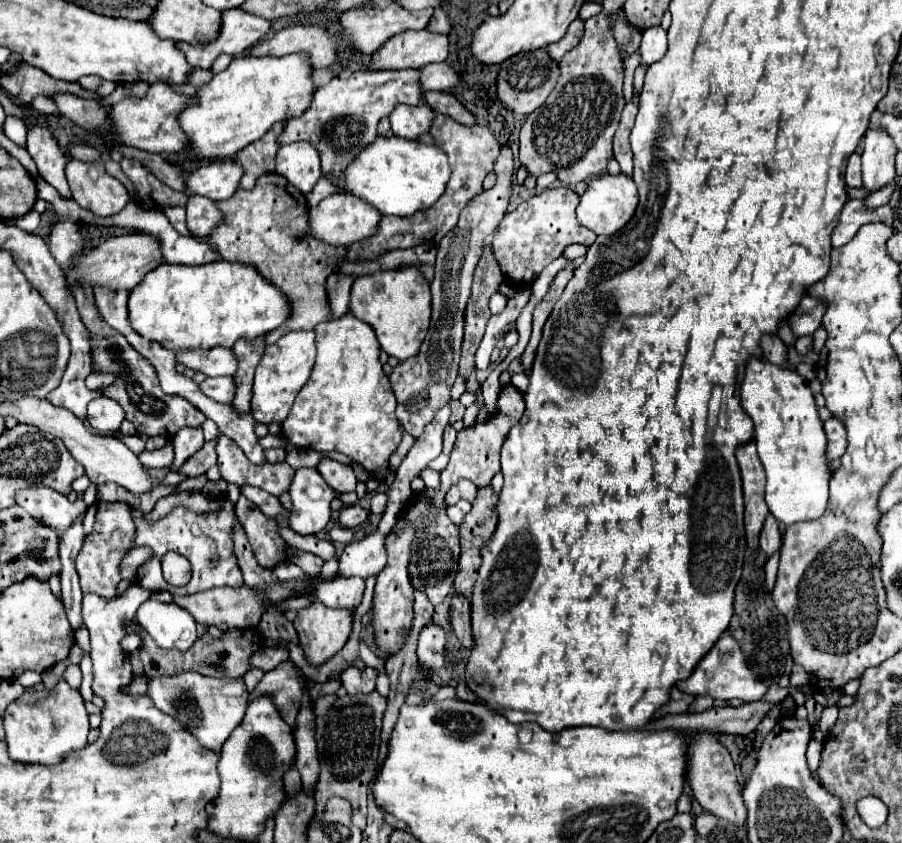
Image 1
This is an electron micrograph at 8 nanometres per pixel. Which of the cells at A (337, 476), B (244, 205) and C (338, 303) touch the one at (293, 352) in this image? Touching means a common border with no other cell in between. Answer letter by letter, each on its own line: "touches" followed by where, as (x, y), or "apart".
A: apart
B: touches (287, 333)
C: apart

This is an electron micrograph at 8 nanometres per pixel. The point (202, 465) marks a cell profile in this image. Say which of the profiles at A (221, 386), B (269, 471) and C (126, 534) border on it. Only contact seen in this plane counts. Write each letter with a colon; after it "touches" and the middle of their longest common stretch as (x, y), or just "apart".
A: apart
B: touches (216, 452)
C: apart

